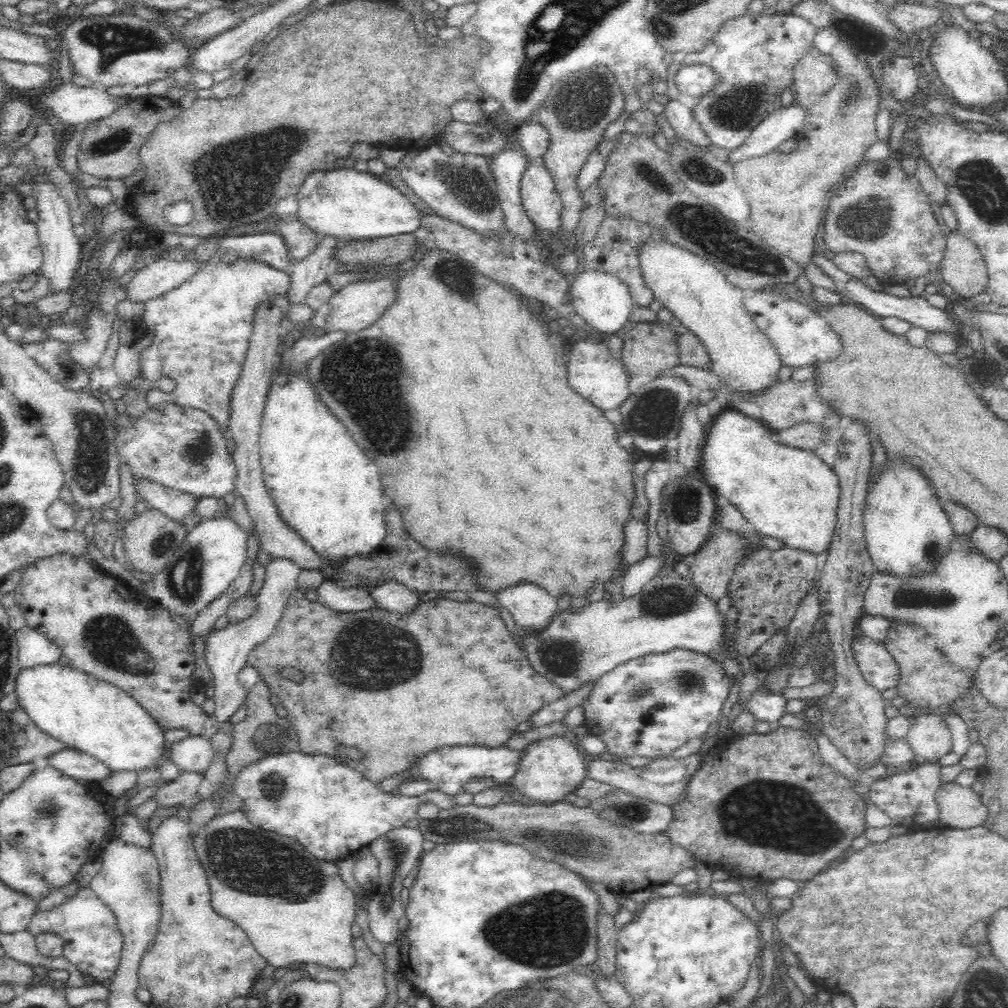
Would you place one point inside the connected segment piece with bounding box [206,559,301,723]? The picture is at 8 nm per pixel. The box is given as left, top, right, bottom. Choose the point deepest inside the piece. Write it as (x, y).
(228, 649)

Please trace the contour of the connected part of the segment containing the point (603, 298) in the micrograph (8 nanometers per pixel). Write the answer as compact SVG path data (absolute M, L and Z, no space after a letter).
M596 270L579 271L572 279L569 297L576 312L600 332L616 334L630 320L632 297L624 282L614 274Z

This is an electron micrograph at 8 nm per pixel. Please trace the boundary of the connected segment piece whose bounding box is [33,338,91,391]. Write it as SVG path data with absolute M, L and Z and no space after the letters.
M45 338L33 359L64 388L75 391L89 389L91 384L89 368L72 356L71 345L67 342Z

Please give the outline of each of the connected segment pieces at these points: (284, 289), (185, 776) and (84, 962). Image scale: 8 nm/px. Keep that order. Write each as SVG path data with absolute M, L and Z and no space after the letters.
M255 254L236 255L232 262L226 259L206 261L202 270L186 280L182 286L173 288L156 296L148 298L145 303L140 326L145 326L154 335L153 343L146 347L140 356L141 368L150 380L160 380L168 377L176 380L176 387L171 392L163 392L158 388L148 390L147 404L158 402L179 402L184 406L194 406L206 410L220 421L226 422L230 406L232 390L235 381L242 372L245 356L251 341L251 334L255 328L255 312L264 304L273 304L275 298L286 297L292 290L292 276L288 271L280 271L263 258L256 258Z
M182 773L174 781L158 786L154 798L154 804L157 808L170 808L181 803L188 802L197 792L199 785L204 779L202 776L194 773Z
M79 887L78 892L64 904L38 909L32 915L27 929L32 934L52 933L60 937L63 944L61 955L82 974L91 977L92 982L103 984L114 978L123 951L123 934L113 910L90 887Z

